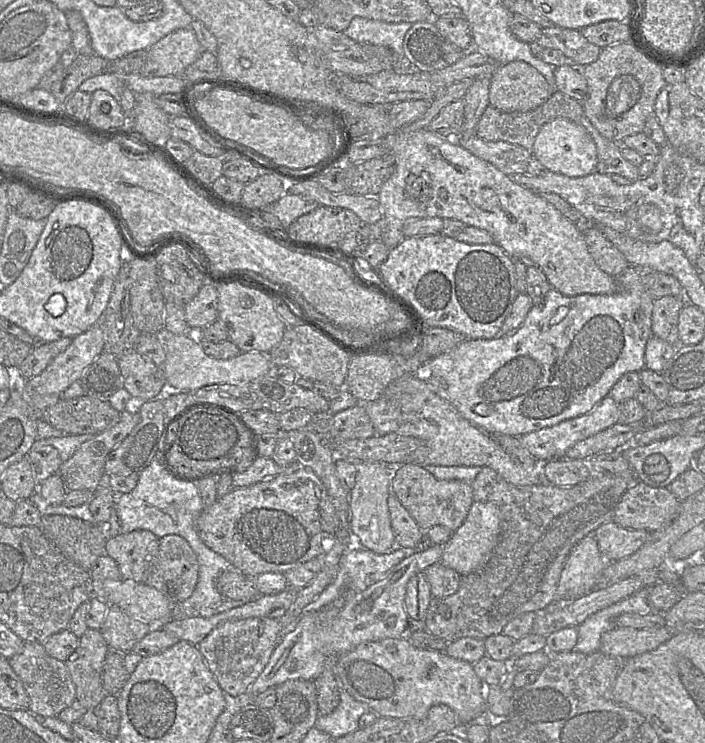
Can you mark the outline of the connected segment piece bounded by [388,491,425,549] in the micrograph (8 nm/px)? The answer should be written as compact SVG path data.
M392 491L388 497L388 507L396 547L415 549L425 532Z

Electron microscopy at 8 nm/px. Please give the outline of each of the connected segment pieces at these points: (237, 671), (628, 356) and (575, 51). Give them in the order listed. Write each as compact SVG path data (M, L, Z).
M253 617L227 621L213 629L198 648L223 691L244 697L268 664L281 635L282 621L278 619Z
M629 265L615 278L618 292L614 294L580 294L565 296L554 288L546 294L540 305L533 305L523 323L514 332L499 334L492 339L465 339L453 349L433 357L427 362L424 377L430 388L451 403L468 421L492 436L509 435L520 437L527 433L554 426L564 420L581 416L592 410L611 391L615 383L628 372L640 372L645 368L645 349L652 336L652 311L654 298L645 290L642 275L652 269Z
M557 26L543 28L540 38L535 42L538 42L543 48L560 51L579 65L593 63L601 52L601 48L590 43L580 30Z

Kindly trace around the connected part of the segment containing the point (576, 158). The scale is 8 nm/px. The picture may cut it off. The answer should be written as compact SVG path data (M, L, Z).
M556 118L544 124L535 138L531 152L549 172L568 177L589 175L597 165L597 148L590 134L581 125L565 118Z

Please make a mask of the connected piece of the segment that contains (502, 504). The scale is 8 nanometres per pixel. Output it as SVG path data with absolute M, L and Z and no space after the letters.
M482 467L480 473L471 483L473 490L473 498L474 501L493 502L498 505L500 510L501 527L498 543L495 549L493 550L490 558L482 567L480 567L472 573L462 576L462 580L460 582L459 589L457 590L457 592L445 598L432 599L425 618L426 630L432 635L442 638L448 643L454 642L464 637L473 637L485 640L492 635L502 633L506 624L521 614L528 612L540 613L545 611L552 603L558 600L557 589L559 579L562 570L565 566L565 563L568 560L575 546L586 536L594 534L596 529L602 524L612 521L615 508L619 503L621 497L635 481L638 481L636 477L634 477L633 480L627 480L625 478L611 474L593 473L588 479L572 487L558 487L547 482L520 487L514 486L505 481L494 469L489 467Z

